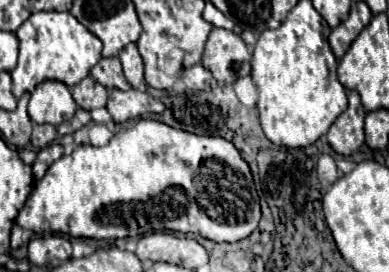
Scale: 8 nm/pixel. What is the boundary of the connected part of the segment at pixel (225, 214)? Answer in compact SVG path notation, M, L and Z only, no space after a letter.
M140 119L134 127L116 133L108 145L104 147L94 147L94 145L78 145L74 149L74 153L60 157L48 171L46 175L34 185L32 195L28 197L28 203L22 207L20 215L16 217L16 223L22 229L30 229L34 233L44 233L44 231L52 231L52 233L66 233L70 237L88 237L88 239L124 239L124 237L136 237L136 235L144 235L148 231L156 231L156 229L172 229L172 231L182 231L182 233L196 233L200 237L206 237L210 241L216 243L234 243L240 241L244 237L248 237L260 221L260 205L258 205L258 193L254 189L254 181L252 181L252 173L248 163L240 157L238 149L222 139L222 137L206 137L206 135L194 135L194 133L186 133L181 129L175 129L154 121L154 119Z

